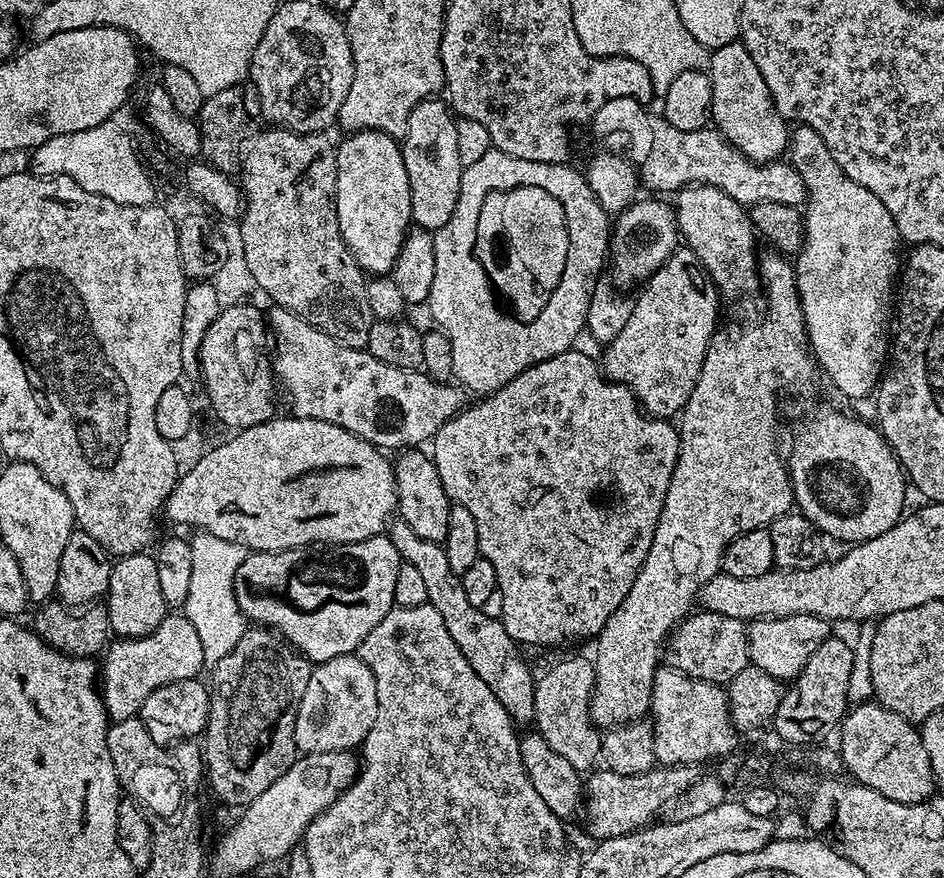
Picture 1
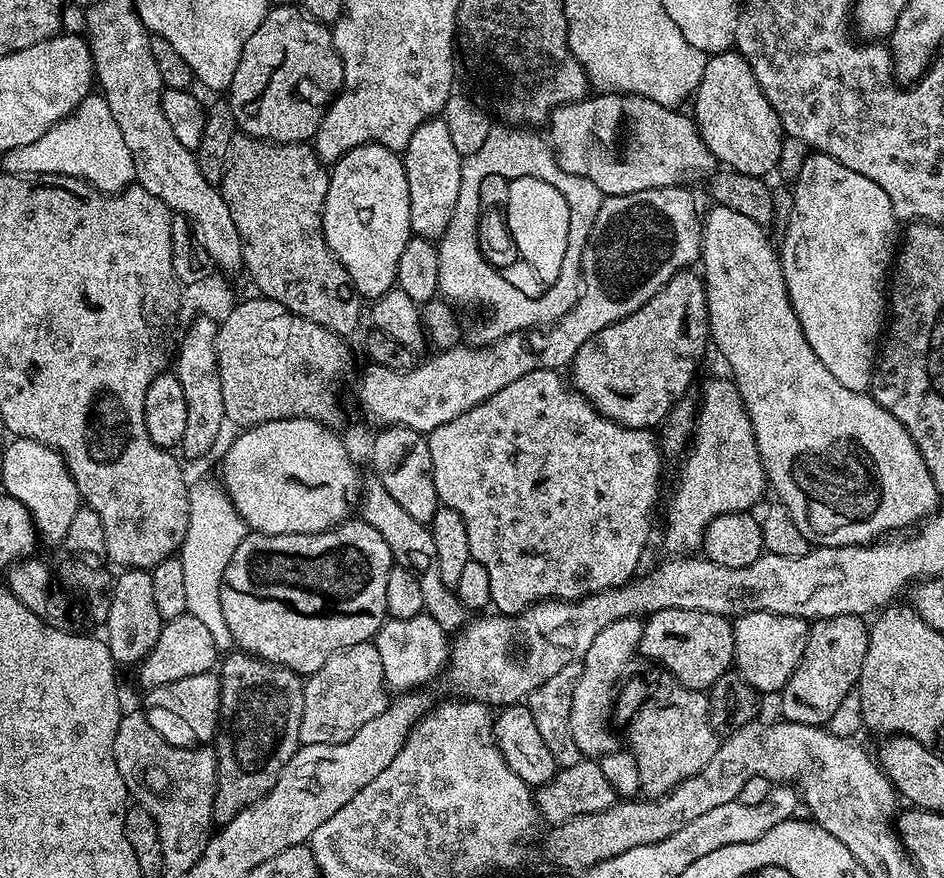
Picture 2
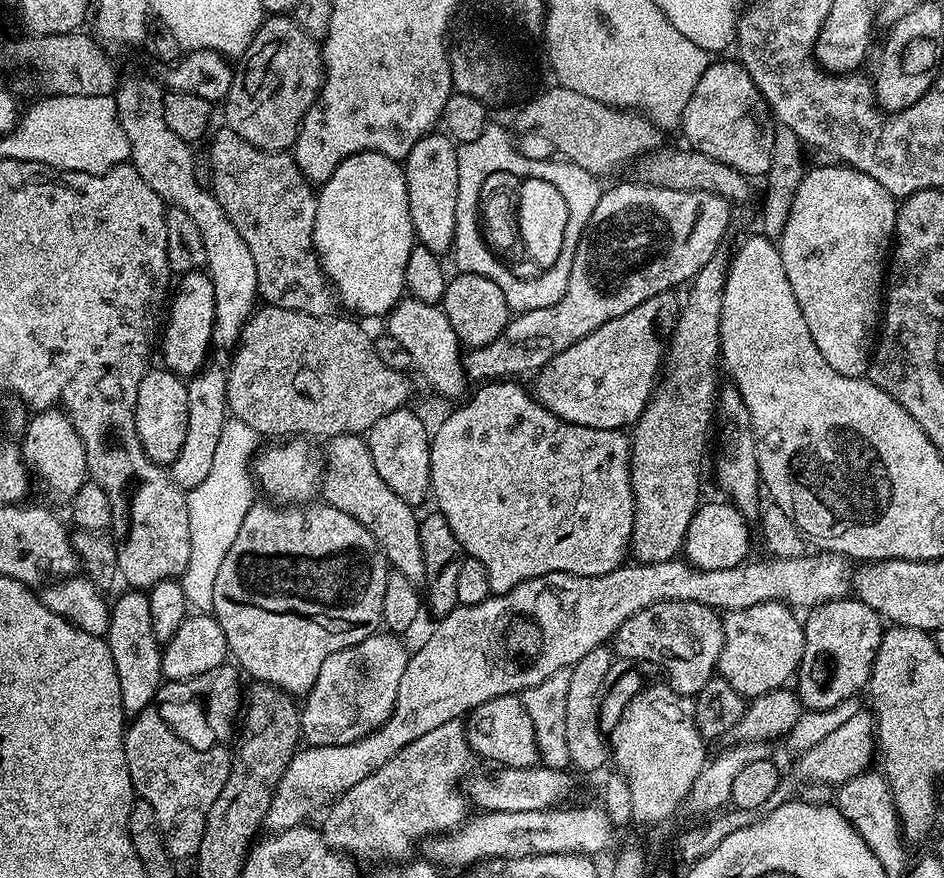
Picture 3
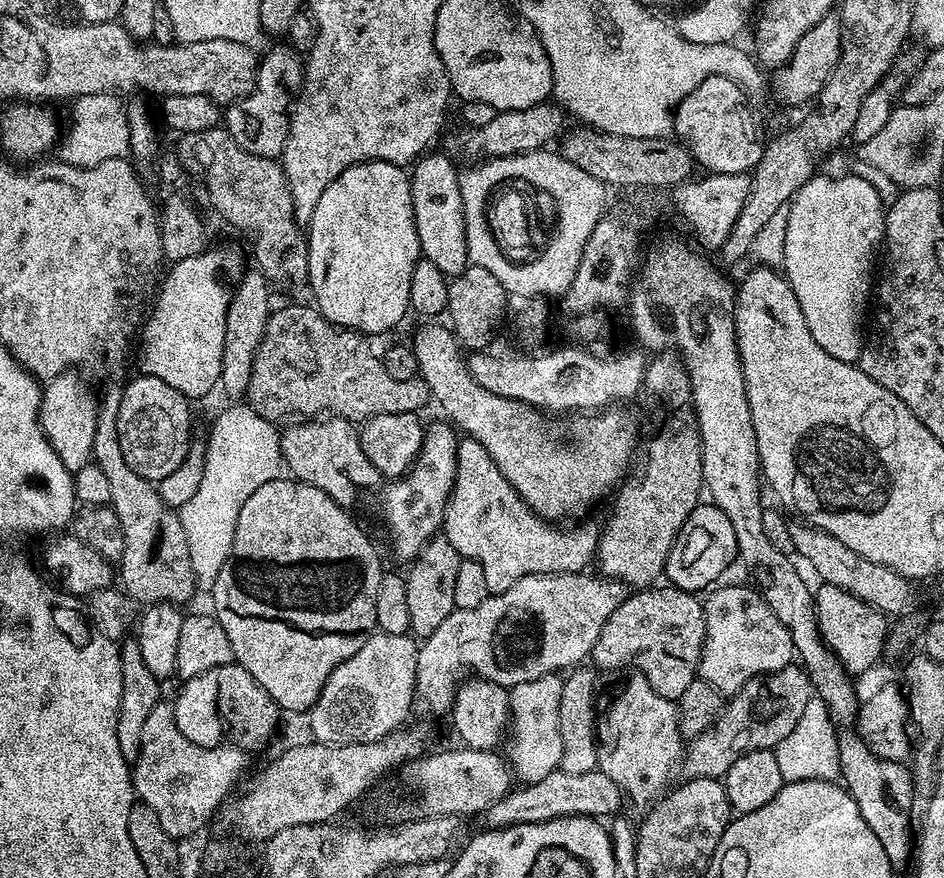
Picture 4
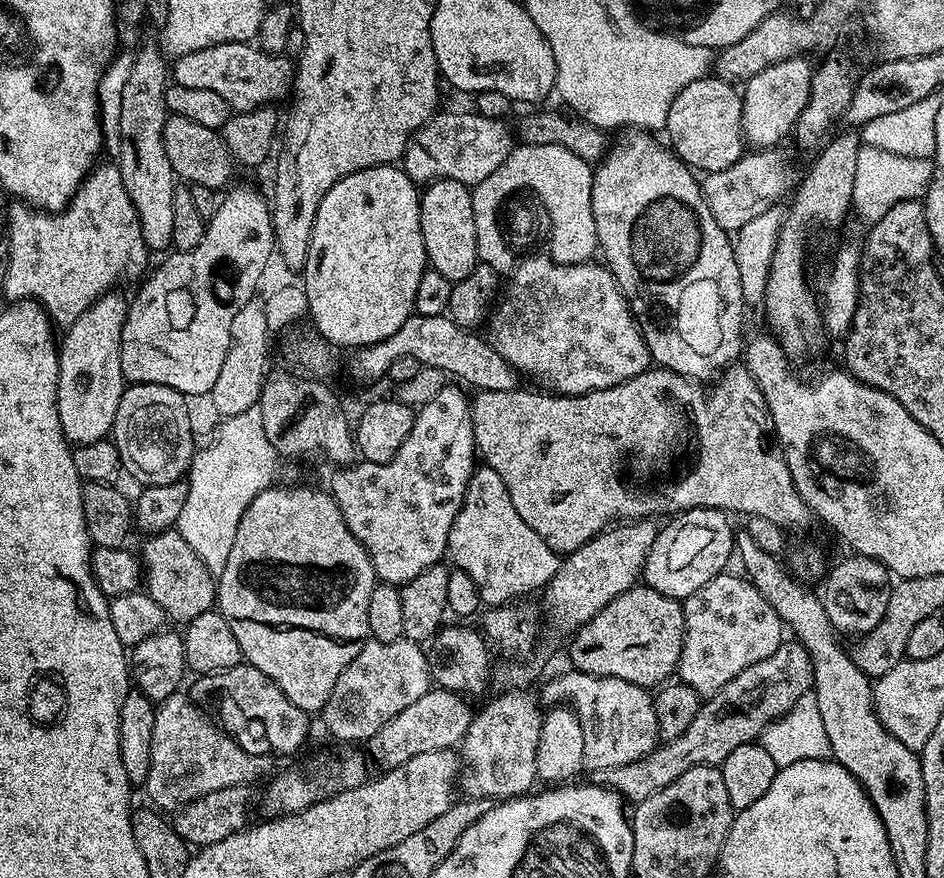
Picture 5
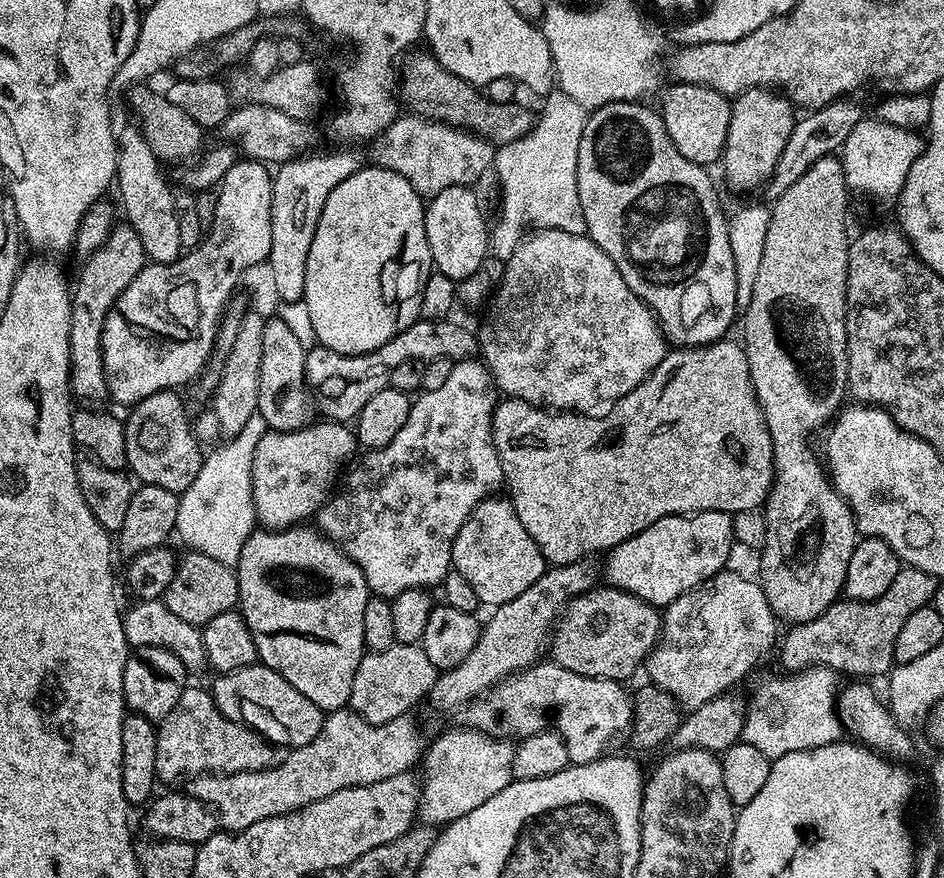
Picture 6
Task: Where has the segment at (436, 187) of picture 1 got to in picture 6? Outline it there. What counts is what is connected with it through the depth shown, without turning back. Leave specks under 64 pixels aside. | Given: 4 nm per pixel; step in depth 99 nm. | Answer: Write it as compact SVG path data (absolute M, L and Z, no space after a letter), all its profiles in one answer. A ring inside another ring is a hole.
M450 186L442 194L431 197L424 210L426 242L430 246L435 271L457 282L470 278L490 255L490 224L484 221L480 200L468 186Z

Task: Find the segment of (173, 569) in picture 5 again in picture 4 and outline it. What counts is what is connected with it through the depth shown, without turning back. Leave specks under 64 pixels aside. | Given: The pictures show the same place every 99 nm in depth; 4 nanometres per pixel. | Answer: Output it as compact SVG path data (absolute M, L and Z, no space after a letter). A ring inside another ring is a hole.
M112 384L105 390L104 400L102 396L99 401L97 433L94 434L92 450L94 463L101 468L102 474L106 474L106 478L110 481L110 494L112 495L110 506L118 514L122 522L122 534L126 538L122 558L118 561L118 580L123 591L127 592L137 605L166 603L184 606L184 603L198 592L194 578L194 566L190 566L190 546L186 542L186 530L182 530L179 511L166 502L162 502L159 487L153 481L142 478L142 474L136 474L123 457L122 446L119 445L119 430L116 428L121 391L120 384Z

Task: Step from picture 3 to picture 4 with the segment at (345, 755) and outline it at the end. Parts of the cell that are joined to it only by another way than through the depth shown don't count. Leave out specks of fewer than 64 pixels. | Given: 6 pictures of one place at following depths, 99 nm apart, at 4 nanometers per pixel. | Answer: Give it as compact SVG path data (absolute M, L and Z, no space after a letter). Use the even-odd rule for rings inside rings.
M587 571L526 574L526 578L518 578L510 590L488 595L486 602L474 606L474 610L457 608L438 630L434 630L434 634L423 637L417 647L415 711L425 712L428 716L440 716L443 712L445 715L456 697L458 681L465 674L511 690L515 684L560 674L587 661L592 647L598 642L598 634L602 634L602 626L606 626L606 618L618 610L626 595L626 586L620 580L610 580L599 574L588 575Z

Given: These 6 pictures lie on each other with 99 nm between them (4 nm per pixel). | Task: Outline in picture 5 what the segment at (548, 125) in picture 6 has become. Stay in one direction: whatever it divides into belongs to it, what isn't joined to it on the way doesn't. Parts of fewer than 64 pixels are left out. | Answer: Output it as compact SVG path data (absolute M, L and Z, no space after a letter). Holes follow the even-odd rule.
M520 144L513 147L511 154L486 178L481 184L472 188L472 201L474 202L474 234L478 234L478 260L479 263L488 264L495 272L508 274L515 269L517 259L513 255L505 254L503 244L500 244L500 236L497 236L496 220L492 216L496 212L497 204L506 192L511 192L520 185L525 185L526 190L542 194L542 206L554 210L555 241L550 245L550 255L558 264L586 264L597 255L596 226L594 222L594 210L592 209L592 173L593 165L587 160L578 158L570 150L566 150L561 144Z

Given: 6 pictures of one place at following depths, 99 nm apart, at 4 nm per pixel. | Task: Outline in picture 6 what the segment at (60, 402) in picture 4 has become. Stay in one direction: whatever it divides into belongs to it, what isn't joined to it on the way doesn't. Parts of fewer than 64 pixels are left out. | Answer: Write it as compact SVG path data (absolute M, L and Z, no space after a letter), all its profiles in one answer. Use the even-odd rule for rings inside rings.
M121 224L121 226L113 227L111 234L102 247L89 253L85 260L87 262L78 276L78 284L75 283L72 288L70 326L71 386L73 395L77 399L82 398L88 402L98 402L102 399L106 400L109 395L107 376L101 358L101 338L105 318L108 317L114 302L121 296L122 290L141 272L148 259L142 250L142 242L139 241L134 230L127 224Z

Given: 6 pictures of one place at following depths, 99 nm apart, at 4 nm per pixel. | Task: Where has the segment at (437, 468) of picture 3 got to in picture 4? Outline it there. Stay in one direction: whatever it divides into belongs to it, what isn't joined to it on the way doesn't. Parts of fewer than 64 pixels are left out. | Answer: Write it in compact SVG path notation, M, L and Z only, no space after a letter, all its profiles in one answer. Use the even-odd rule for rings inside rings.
M464 438L457 443L456 446L456 477L454 478L454 486L452 493L448 499L448 505L444 511L444 522L442 525L442 535L450 542L450 546L454 546L454 550L458 550L458 554L465 560L473 560L482 565L482 570L486 577L486 586L489 593L501 592L502 590L510 590L510 586L514 586L514 582L518 582L518 578L526 578L526 574L554 574L555 572L582 572L591 565L596 558L596 547L600 541L601 525L584 524L588 522L580 522L577 528L572 528L569 532L563 532L563 527L557 526L555 523L546 521L540 516L536 516L526 506L526 502L516 493L514 486L510 486L510 482L506 482L506 478L502 478L502 474L498 470L498 466L494 466L494 462L490 458L490 454L486 454L486 450L474 439Z

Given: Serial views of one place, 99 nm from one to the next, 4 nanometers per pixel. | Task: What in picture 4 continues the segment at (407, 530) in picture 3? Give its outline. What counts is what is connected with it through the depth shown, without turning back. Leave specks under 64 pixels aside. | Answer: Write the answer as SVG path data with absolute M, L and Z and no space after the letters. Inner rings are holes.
M329 415L327 418L304 418L289 424L292 425L280 432L280 446L283 467L292 471L289 472L291 479L318 486L318 490L330 494L334 502L345 506L352 506L363 488L381 483L380 472L370 458L366 458L366 450L362 450L360 433L353 421Z

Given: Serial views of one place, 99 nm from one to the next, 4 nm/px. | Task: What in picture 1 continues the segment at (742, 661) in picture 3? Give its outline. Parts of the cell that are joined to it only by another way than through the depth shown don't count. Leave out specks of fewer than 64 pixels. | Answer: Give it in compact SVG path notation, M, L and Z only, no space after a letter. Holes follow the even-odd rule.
M794 614L793 616L777 616L763 620L753 620L748 624L748 655L750 663L758 666L758 670L766 670L776 680L791 682L810 662L810 656L830 635L830 624L827 620L819 620L810 614Z

